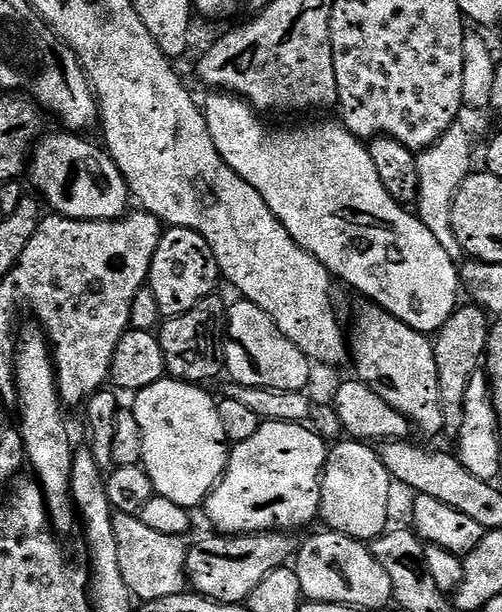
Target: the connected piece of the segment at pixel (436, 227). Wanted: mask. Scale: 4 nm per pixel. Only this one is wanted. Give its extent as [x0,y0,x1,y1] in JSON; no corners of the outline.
[416,125,471,261]

